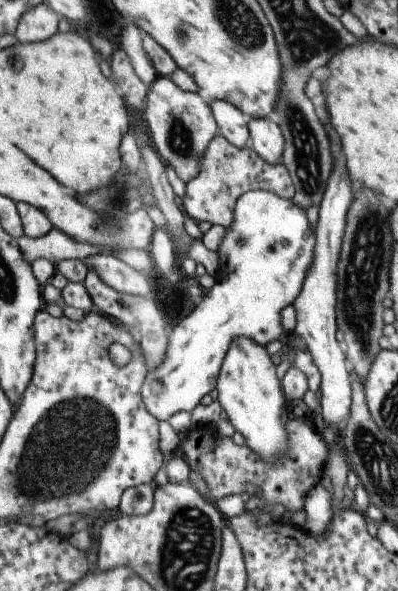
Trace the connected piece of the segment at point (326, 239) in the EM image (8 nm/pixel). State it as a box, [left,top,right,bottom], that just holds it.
[292,140,353,435]

